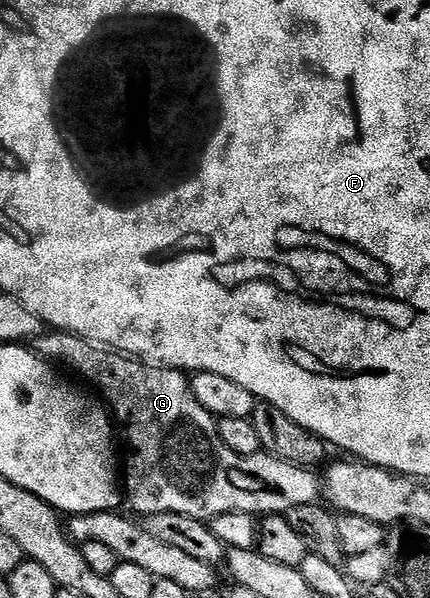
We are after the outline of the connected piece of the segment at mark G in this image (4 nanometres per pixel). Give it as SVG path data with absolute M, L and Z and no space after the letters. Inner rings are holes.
M57 330L47 331L45 334L39 335L37 339L33 341L32 348L43 360L49 360L55 365L61 366L63 369L65 369L64 367L71 368L76 375L83 376L88 383L95 384L95 386L102 391L103 397L101 396L101 399L104 401L105 407L108 409L111 417L120 425L121 451L122 448L126 451L126 460L124 456L124 500L127 505L130 503L131 506L138 511L137 515L139 517L151 516L152 514L180 514L188 518L196 518L197 520L209 522L220 514L232 514L233 512L285 514L296 506L312 504L319 499L320 480L311 469L297 468L294 464L284 462L280 458L270 455L270 453L265 450L252 454L251 456L237 456L236 454L232 454L232 450L228 450L222 445L218 441L218 429L216 427L215 417L211 416L210 412L204 410L204 408L196 402L194 395L191 394L187 373L177 368L160 368L144 364L142 361L135 360L125 354L119 354L113 350L107 350L99 345L93 344L90 340L85 340L83 336L77 336L71 332L60 332Z

